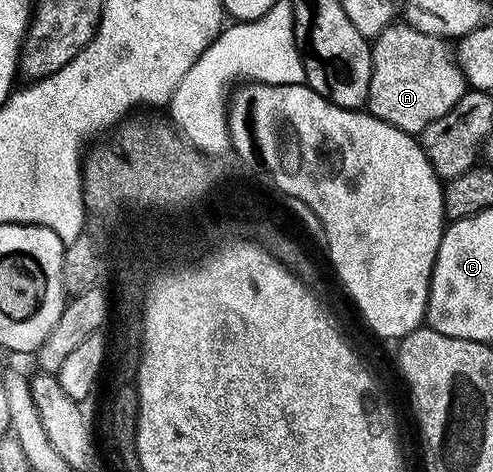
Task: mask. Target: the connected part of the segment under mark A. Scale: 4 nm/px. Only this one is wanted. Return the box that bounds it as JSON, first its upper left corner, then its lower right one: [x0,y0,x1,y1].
[367,21,466,137]

